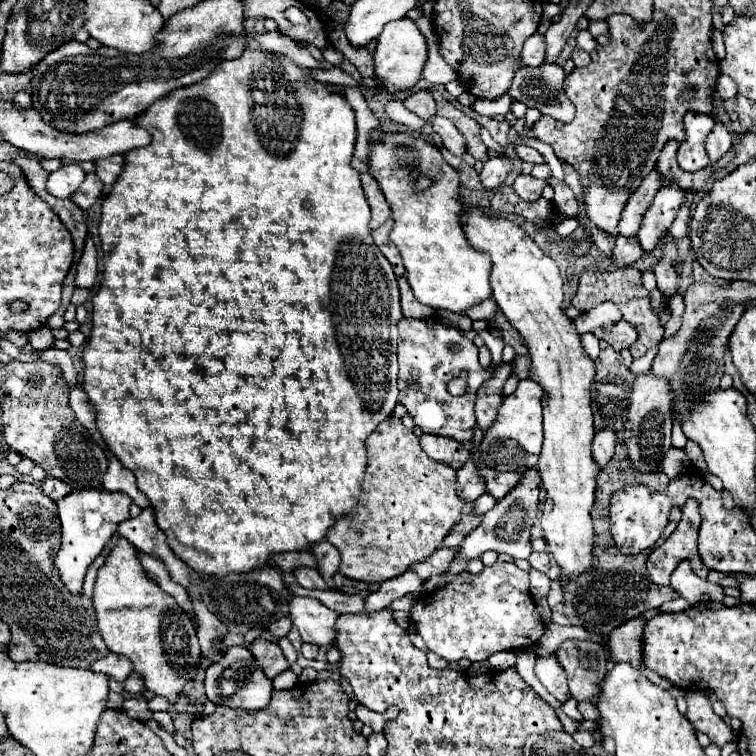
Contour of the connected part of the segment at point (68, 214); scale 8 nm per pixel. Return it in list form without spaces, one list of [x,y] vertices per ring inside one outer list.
[[[32,187],[34,191],[38,189],[40,193],[40,199],[44,199],[52,211],[60,217],[60,221],[66,225],[66,229],[70,231],[72,239],[74,239],[74,265],[70,271],[76,271],[76,263],[82,255],[82,247],[84,247],[84,239],[86,239],[86,217],[84,217],[84,211],[80,207],[76,207],[70,199],[58,199],[58,197],[52,197],[44,187]]]

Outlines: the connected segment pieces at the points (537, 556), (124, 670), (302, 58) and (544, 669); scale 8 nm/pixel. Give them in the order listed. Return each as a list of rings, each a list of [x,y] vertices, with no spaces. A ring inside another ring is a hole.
[[[534,551],[534,553],[528,557],[528,561],[530,561],[530,565],[532,565],[534,569],[538,569],[538,571],[542,571],[542,573],[548,573],[548,571],[550,571],[550,557],[548,557],[548,553],[538,553],[538,551]]]
[[[108,653],[104,659],[98,659],[90,669],[114,677],[116,681],[126,681],[126,677],[132,673],[132,661],[124,655]]]
[[[264,31],[256,34],[257,40],[263,45],[264,50],[272,53],[284,55],[295,61],[300,67],[308,69],[331,69],[333,65],[327,61],[320,63],[316,61],[300,43],[282,35],[277,31]]]
[[[550,653],[546,657],[536,657],[536,677],[560,703],[564,703],[570,697],[568,685],[566,685],[566,675],[560,669],[560,663],[556,663],[554,653]]]

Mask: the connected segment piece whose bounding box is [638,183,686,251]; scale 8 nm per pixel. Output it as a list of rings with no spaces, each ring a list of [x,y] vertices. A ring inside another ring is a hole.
[[[676,183],[658,189],[658,193],[652,199],[652,207],[648,207],[648,211],[644,213],[644,223],[638,231],[638,239],[644,251],[652,251],[660,243],[664,231],[670,229],[684,201],[686,191],[682,187],[676,187]]]

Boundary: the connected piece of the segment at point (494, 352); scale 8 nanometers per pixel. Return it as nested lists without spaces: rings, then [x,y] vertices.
[[[484,331],[484,333],[480,333],[480,335],[482,335],[482,339],[484,340],[485,345],[490,350],[492,356],[491,365],[493,368],[495,368],[503,363],[502,351],[506,344],[503,338],[495,337],[489,331]]]

